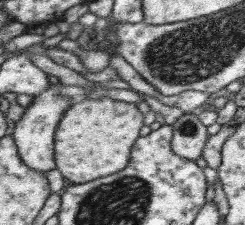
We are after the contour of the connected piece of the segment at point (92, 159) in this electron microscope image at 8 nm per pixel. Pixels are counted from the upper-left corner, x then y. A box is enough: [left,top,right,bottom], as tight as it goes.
[53,97,143,184]

